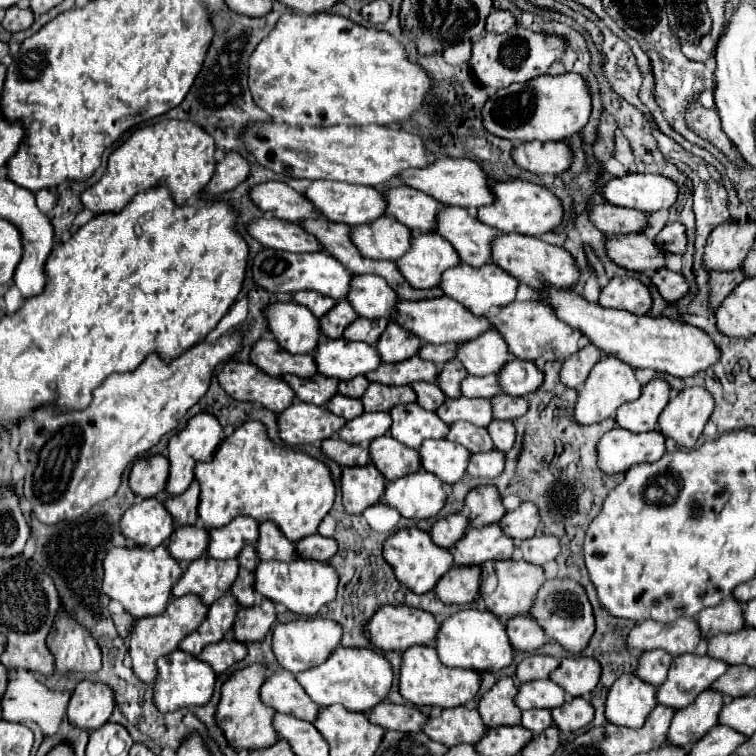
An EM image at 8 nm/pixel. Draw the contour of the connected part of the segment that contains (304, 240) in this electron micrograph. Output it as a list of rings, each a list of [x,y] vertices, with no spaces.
[[[258,218],[250,222],[248,232],[264,246],[286,252],[322,252],[322,242],[306,232],[300,224],[290,224],[278,218]]]

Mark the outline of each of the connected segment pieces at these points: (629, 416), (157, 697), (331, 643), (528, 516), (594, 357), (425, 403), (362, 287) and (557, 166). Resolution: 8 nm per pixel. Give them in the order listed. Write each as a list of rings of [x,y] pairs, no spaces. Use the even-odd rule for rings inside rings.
[[[654,378],[650,380],[644,388],[642,388],[642,396],[638,400],[632,400],[630,404],[622,404],[622,408],[618,408],[616,412],[616,424],[620,428],[632,430],[632,432],[650,432],[658,428],[658,416],[664,410],[664,406],[670,400],[670,384],[666,380]]]
[[[176,650],[172,654],[158,658],[156,666],[158,666],[158,678],[154,688],[154,704],[158,706],[160,712],[174,712],[182,706],[202,706],[212,698],[216,674],[204,660],[198,660],[188,652]]]
[[[298,618],[286,624],[278,624],[274,628],[272,636],[272,650],[278,658],[278,662],[290,670],[292,674],[298,674],[302,670],[310,670],[314,666],[320,666],[330,658],[330,654],[340,646],[342,640],[342,626],[330,618]]]
[[[524,502],[518,510],[508,512],[502,520],[500,526],[506,532],[506,536],[514,538],[514,540],[526,540],[536,536],[536,532],[540,530],[540,508],[532,502]]]
[[[594,344],[584,346],[580,352],[576,352],[574,356],[570,356],[564,362],[564,366],[560,370],[560,380],[570,388],[580,390],[592,370],[592,366],[598,362],[600,354],[602,354],[602,350],[596,348]]]
[[[414,382],[412,384],[416,396],[418,396],[418,404],[424,410],[432,410],[436,412],[436,408],[440,408],[446,402],[446,394],[440,390],[438,384],[430,384],[430,382]]]
[[[362,274],[354,276],[354,284],[350,290],[350,304],[354,310],[370,320],[376,318],[392,318],[394,308],[398,304],[398,294],[382,280],[382,276]]]
[[[518,142],[514,162],[532,174],[562,174],[572,166],[574,152],[568,142]]]

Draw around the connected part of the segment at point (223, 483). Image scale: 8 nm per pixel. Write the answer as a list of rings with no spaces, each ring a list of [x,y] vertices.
[[[248,420],[242,426],[238,426],[234,434],[222,442],[222,446],[216,450],[210,462],[196,464],[194,476],[200,482],[198,516],[210,530],[224,528],[226,524],[230,524],[230,520],[234,520],[234,516],[246,514],[258,522],[272,520],[274,524],[278,524],[278,528],[282,528],[284,536],[290,542],[298,542],[310,534],[316,534],[318,524],[330,512],[336,498],[336,486],[328,466],[304,452],[296,452],[288,446],[274,444],[266,432],[266,426],[258,420]]]

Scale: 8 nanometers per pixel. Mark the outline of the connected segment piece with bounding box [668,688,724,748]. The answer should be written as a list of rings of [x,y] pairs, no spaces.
[[[708,688],[706,692],[698,694],[698,698],[690,706],[676,712],[668,730],[668,742],[678,744],[682,748],[694,746],[718,724],[718,714],[722,706],[724,706],[722,692]]]

